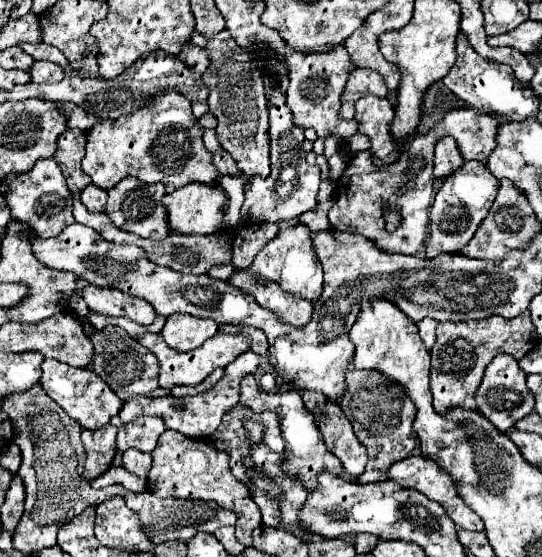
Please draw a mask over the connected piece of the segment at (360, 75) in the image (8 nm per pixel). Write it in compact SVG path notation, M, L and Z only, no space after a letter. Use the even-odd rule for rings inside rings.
M357 67L349 75L349 81L345 85L345 93L343 93L339 117L353 119L355 99L361 99L363 95L379 95L379 97L385 97L387 95L387 85L385 85L383 75L379 75L377 71Z

